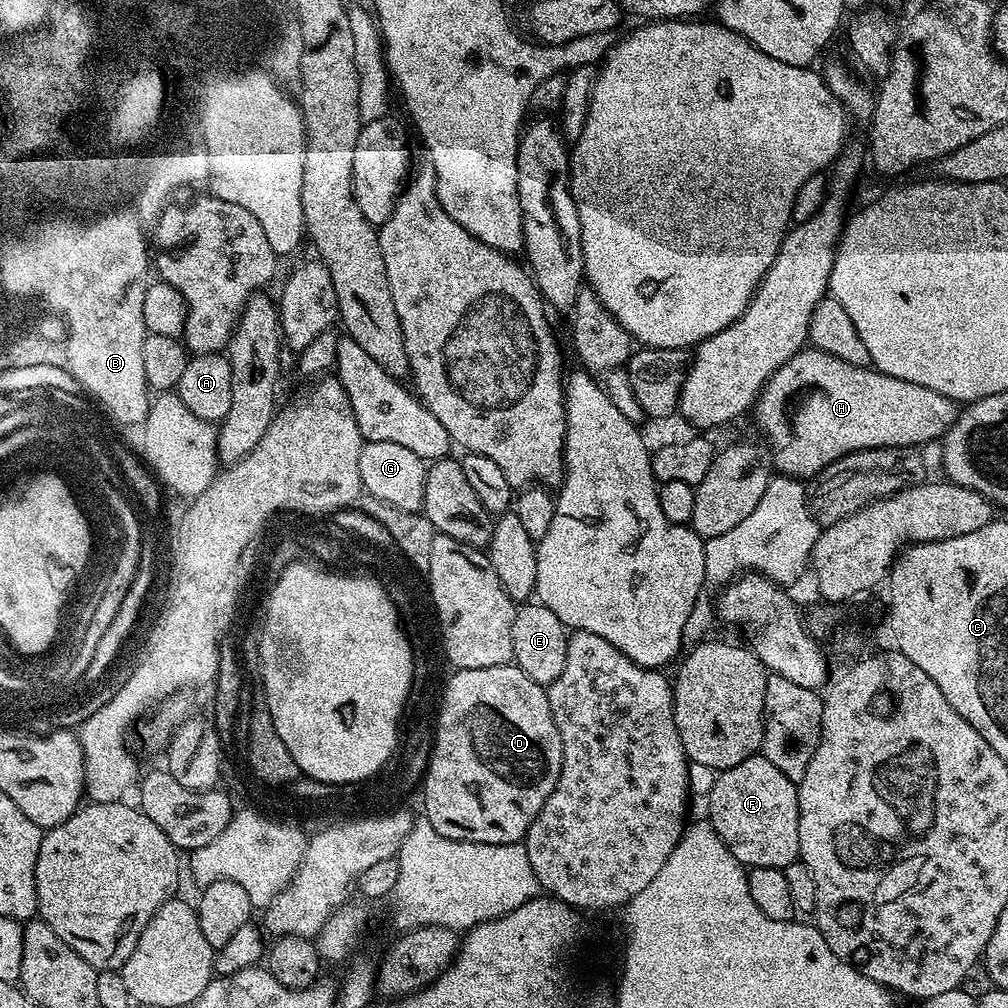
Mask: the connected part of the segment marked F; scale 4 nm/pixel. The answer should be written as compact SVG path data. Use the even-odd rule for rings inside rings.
M755 754L739 762L736 766L721 771L717 775L712 789L708 792L707 819L712 821L714 830L722 842L738 858L738 862L749 869L770 866L785 868L796 861L800 854L798 846L798 787L797 781L786 778L774 762L770 762L763 754Z

